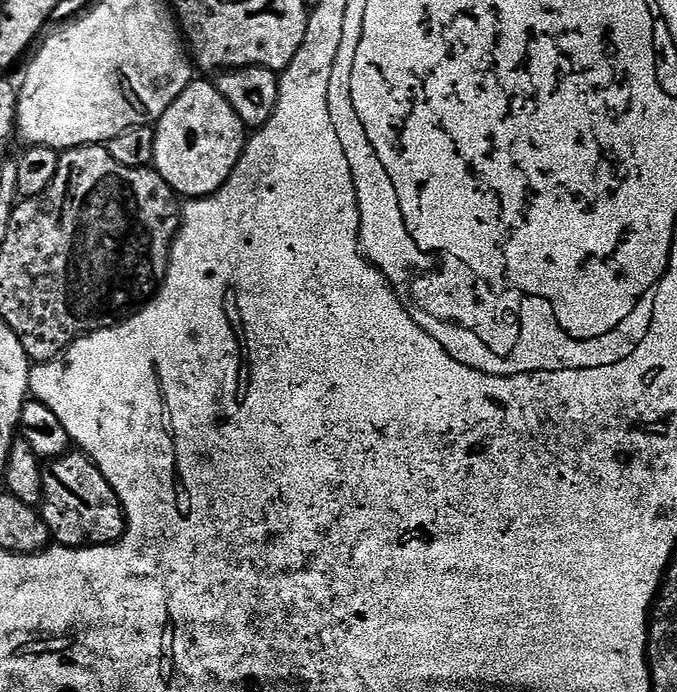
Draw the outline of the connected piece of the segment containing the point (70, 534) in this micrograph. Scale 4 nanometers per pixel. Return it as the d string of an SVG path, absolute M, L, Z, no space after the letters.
M70 450L57 460L47 461L42 467L42 498L38 505L40 517L46 522L53 541L65 548L97 548L103 544L115 544L124 536L126 521L124 507L120 505L118 494L102 478L100 466L79 450Z

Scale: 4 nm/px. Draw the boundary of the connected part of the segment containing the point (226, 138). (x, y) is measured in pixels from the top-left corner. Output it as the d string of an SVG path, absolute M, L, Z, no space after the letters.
M204 78L193 79L192 83L186 86L186 90L182 90L182 94L178 94L178 98L170 106L170 110L166 110L166 114L162 114L162 118L155 125L156 141L154 142L154 167L157 174L172 187L172 189L184 198L199 198L202 196L210 196L217 192L226 182L226 178L230 178L230 174L234 170L234 166L240 160L240 155L244 152L246 143L246 129L243 122L238 118L238 114L234 114L234 106L230 106L230 102L226 102L226 98L222 98L222 94L216 89L215 83L200 80Z

